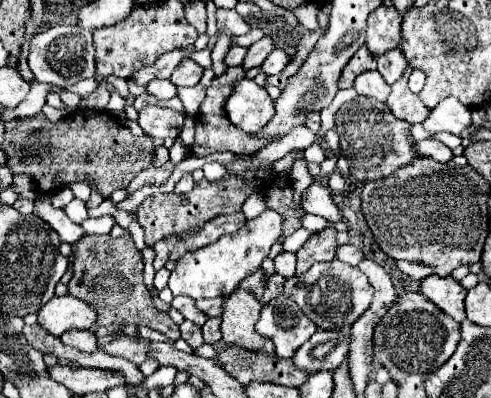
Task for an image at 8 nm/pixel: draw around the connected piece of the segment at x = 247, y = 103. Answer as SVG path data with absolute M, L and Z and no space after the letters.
M243 78L233 84L233 92L225 102L225 116L233 126L247 134L255 134L273 114L273 100L265 88L255 84L255 80Z

